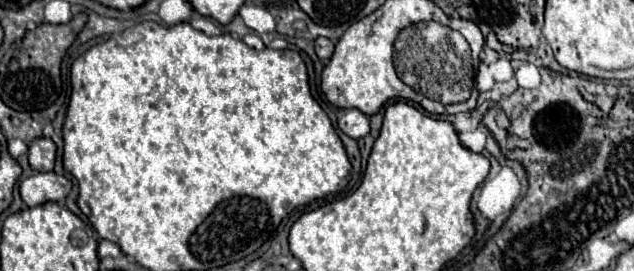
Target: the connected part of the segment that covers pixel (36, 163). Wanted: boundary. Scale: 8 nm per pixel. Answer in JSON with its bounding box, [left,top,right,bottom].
[29,137,55,171]

